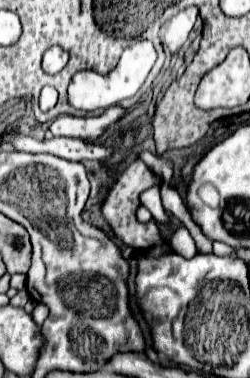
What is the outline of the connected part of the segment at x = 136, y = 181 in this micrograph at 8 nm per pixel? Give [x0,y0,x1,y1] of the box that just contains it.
[102,160,164,250]

